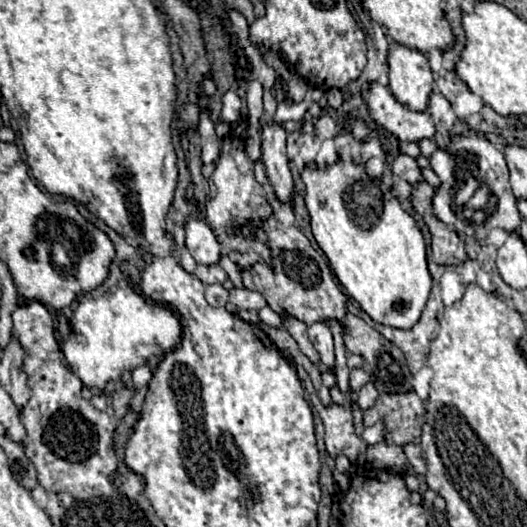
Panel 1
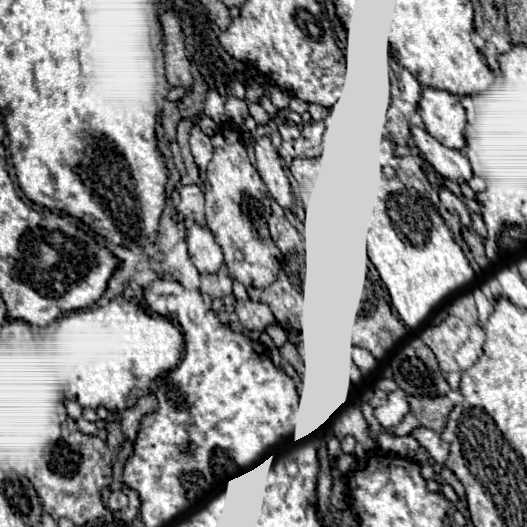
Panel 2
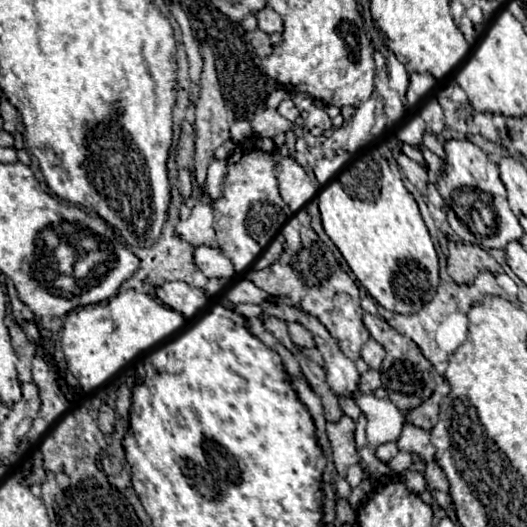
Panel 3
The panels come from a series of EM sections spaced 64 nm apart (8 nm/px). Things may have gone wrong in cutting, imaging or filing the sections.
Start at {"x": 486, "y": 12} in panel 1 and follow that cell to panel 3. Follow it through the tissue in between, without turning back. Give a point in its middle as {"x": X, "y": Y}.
{"x": 491, "y": 55}

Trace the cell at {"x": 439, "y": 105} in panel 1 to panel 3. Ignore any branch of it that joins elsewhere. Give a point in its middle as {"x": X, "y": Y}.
{"x": 432, "y": 114}

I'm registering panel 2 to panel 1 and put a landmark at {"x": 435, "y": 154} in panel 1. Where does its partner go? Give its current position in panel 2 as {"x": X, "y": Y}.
{"x": 469, "y": 188}

